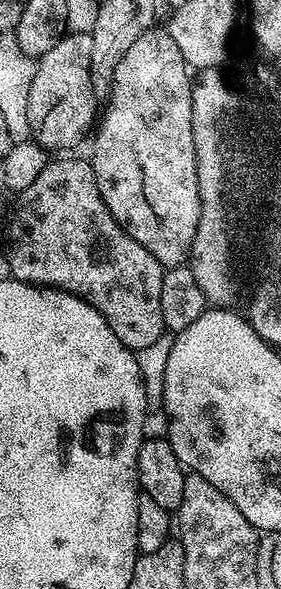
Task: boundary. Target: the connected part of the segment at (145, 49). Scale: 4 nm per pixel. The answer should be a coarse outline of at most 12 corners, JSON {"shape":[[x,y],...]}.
{"shape":[[168,30],[115,70],[99,194],[165,268],[201,213],[194,81]]}

